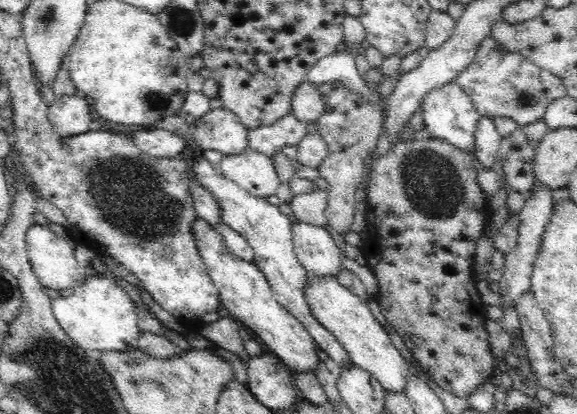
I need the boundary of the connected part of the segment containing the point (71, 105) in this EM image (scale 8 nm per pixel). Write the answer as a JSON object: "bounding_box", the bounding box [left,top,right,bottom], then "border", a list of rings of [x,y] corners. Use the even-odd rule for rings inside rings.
{"bounding_box":[48,95,94,136],"border":[[[78,95],[73,98],[56,100],[48,108],[48,118],[55,133],[61,136],[78,136],[91,129],[94,121],[89,112],[91,102],[80,98]]]}

